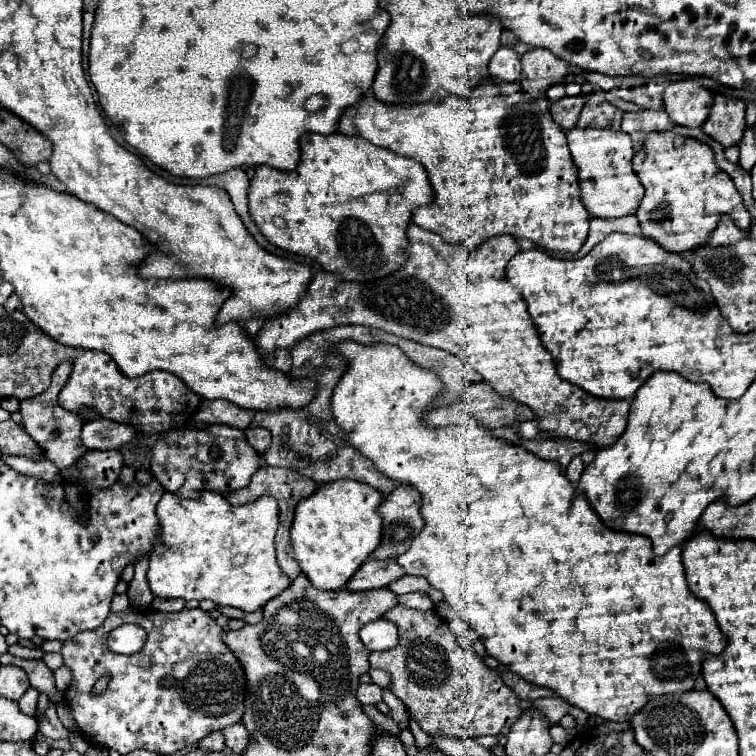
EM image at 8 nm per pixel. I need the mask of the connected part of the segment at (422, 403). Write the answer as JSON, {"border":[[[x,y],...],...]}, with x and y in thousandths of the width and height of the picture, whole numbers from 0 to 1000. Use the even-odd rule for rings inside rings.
{"border":[[[454,452],[446,466],[459,474],[462,487],[451,497],[448,508],[440,516],[440,529],[438,529],[438,545],[443,558],[451,563],[451,569],[459,574],[462,585],[467,593],[480,598],[496,619],[504,619],[509,630],[517,635],[528,635],[536,640],[549,643],[557,656],[560,656],[560,685],[562,685],[562,698],[557,706],[544,717],[544,725],[528,735],[528,746],[536,754],[536,759],[544,762],[560,762],[567,767],[573,778],[589,786],[589,796],[599,804],[607,807],[610,815],[615,815],[628,836],[636,841],[642,860],[647,868],[652,868],[660,878],[671,881],[679,892],[687,897],[731,913],[739,923],[750,926],[755,934],[763,934],[774,939],[779,947],[792,947],[798,952],[808,955],[832,955],[837,944],[843,944],[864,921],[872,918],[890,918],[890,915],[911,915],[919,907],[919,897],[927,892],[927,876],[933,868],[954,865],[959,860],[962,844],[951,833],[948,820],[935,802],[935,796],[925,794],[922,788],[914,786],[909,767],[906,767],[906,754],[903,754],[903,741],[901,741],[901,722],[888,725],[880,735],[866,735],[861,725],[861,714],[845,706],[829,706],[829,704],[811,704],[806,701],[792,683],[782,675],[782,669],[774,664],[774,656],[761,659],[761,648],[755,638],[747,632],[742,614],[737,611],[724,611],[713,608],[702,598],[697,598],[689,590],[676,590],[665,582],[652,579],[644,566],[628,563],[628,566],[607,566],[607,563],[591,563],[591,566],[578,566],[570,569],[560,561],[562,550],[562,537],[573,532],[578,519],[583,521],[583,503],[562,489],[546,481],[525,458],[515,455],[493,455],[493,458],[475,458],[472,452]]]}

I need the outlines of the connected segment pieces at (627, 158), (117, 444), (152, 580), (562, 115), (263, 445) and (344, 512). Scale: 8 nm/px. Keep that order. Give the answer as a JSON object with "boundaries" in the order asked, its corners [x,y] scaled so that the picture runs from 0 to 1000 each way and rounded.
{"boundaries":[[[[758,169],[750,175],[750,190],[758,206],[758,214],[766,222],[766,246],[771,254],[771,270],[787,288],[821,288],[843,280],[848,267],[851,246],[843,238],[835,212],[837,193],[835,180],[827,175],[813,175],[808,169]]],[[[120,556],[110,561],[110,571],[107,571],[107,582],[110,589],[118,595],[149,595],[149,593],[160,593],[163,587],[168,587],[171,582],[176,582],[179,566],[173,563],[163,563],[163,561],[152,561],[149,556]]],[[[218,651],[208,667],[208,685],[213,690],[213,720],[197,738],[194,767],[200,783],[213,791],[239,794],[282,794],[284,799],[311,802],[321,810],[337,810],[351,796],[372,786],[385,767],[372,757],[364,738],[364,704],[369,698],[366,661],[348,656],[332,667],[308,669],[287,651],[266,651],[263,661],[237,661],[237,656]]],[[[750,127],[750,130],[729,138],[729,153],[731,153],[731,159],[737,159],[737,164],[745,172],[753,172],[763,164],[771,138],[774,138],[774,127],[761,127],[761,130]]],[[[327,566],[327,569],[324,569],[324,579],[327,579],[327,585],[329,585],[343,601],[348,601],[348,598],[356,593],[358,571],[351,569],[351,566]]],[[[443,635],[393,667],[385,717],[396,751],[417,778],[438,783],[456,778],[475,749],[501,722],[504,683],[499,672],[504,664],[507,656],[501,656],[501,651],[488,640],[472,635]]]]}

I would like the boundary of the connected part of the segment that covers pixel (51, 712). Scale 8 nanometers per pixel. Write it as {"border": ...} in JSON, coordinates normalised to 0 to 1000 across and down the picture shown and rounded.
{"border":[[[65,929],[62,939],[60,939],[60,947],[52,947],[46,944],[49,950],[49,958],[52,958],[52,968],[65,976],[65,979],[89,979],[91,976],[91,966],[78,955],[75,950],[75,942],[73,942],[73,929]]]}

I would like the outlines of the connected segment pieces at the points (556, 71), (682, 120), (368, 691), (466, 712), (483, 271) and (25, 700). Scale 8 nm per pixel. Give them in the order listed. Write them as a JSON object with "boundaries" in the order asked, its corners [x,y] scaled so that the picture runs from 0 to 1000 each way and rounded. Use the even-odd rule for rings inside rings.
{"boundaries":[[[[705,63],[689,77],[692,98],[689,98],[689,116],[702,130],[721,127],[724,116],[734,111],[747,111],[753,98],[750,82],[739,79],[721,63]]],[[[911,103],[882,111],[877,135],[880,148],[893,164],[925,169],[938,153],[938,143],[943,140],[943,124],[927,116],[917,103]]],[[[478,905],[475,913],[472,913],[472,926],[480,934],[485,934],[485,931],[496,934],[496,931],[504,929],[504,923],[507,923],[507,915],[504,915],[504,910],[499,905]]],[[[522,802],[509,812],[509,820],[517,820],[528,831],[528,852],[520,860],[491,862],[489,882],[512,886],[520,894],[517,915],[530,923],[538,934],[541,947],[560,963],[567,974],[591,974],[591,976],[626,976],[649,971],[657,974],[668,960],[676,960],[692,939],[687,937],[689,926],[681,915],[663,899],[660,889],[644,884],[639,870],[626,860],[615,860],[604,852],[602,839],[594,833],[591,823],[583,820],[573,807],[541,807],[536,802]]],[[[541,296],[541,347],[525,360],[525,365],[520,362],[491,376],[472,376],[454,373],[446,368],[446,362],[435,365],[430,357],[425,357],[417,365],[417,370],[406,378],[409,384],[398,392],[390,407],[353,421],[337,452],[345,468],[356,468],[366,460],[385,463],[393,450],[451,429],[478,429],[501,434],[562,458],[591,463],[594,468],[602,468],[610,479],[623,481],[628,492],[634,492],[636,500],[647,505],[657,521],[663,521],[663,526],[684,529],[687,534],[700,537],[708,545],[708,553],[713,556],[713,569],[724,571],[726,577],[774,582],[774,587],[782,587],[787,593],[813,587],[816,577],[827,571],[832,529],[787,526],[774,516],[753,508],[750,503],[742,503],[731,471],[718,458],[716,444],[697,413],[697,402],[689,392],[689,384],[668,370],[668,354],[687,331],[689,328],[684,317],[679,317],[676,312],[655,312],[628,333],[615,336],[610,328],[586,320],[581,310],[560,304],[552,296]]],[[[38,910],[28,923],[25,923],[25,939],[30,942],[30,944],[36,944],[36,947],[44,947],[44,942],[49,939],[49,921],[52,921],[52,915],[49,915],[49,910]]]]}

